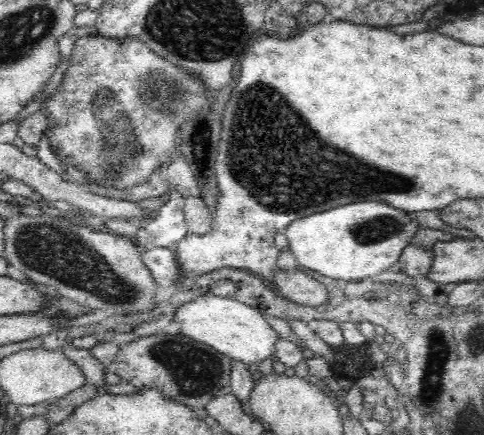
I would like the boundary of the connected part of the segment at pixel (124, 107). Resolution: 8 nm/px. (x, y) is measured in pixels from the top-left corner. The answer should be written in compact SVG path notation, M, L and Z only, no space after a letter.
M87 34L76 38L73 44L73 52L69 58L69 66L65 70L57 90L53 94L49 94L41 103L39 110L47 119L45 134L50 143L51 153L57 159L60 166L73 165L75 169L83 171L85 179L89 183L95 183L101 187L111 188L112 190L131 190L131 187L142 185L149 180L149 177L159 168L165 169L171 164L175 157L179 155L177 150L177 140L181 126L185 126L197 112L211 108L211 98L207 92L212 92L204 80L196 74L187 72L183 67L177 66L169 62L165 58L159 56L158 53L151 50L151 46L147 46L137 37L125 36L123 38L111 38L102 34Z

